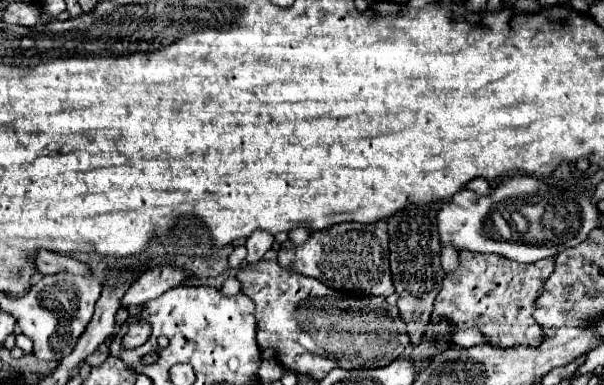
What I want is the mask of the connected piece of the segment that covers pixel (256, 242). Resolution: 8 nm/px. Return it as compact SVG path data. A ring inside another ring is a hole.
M255 231L249 239L247 239L247 263L257 263L273 245L275 237L271 233L265 231Z

